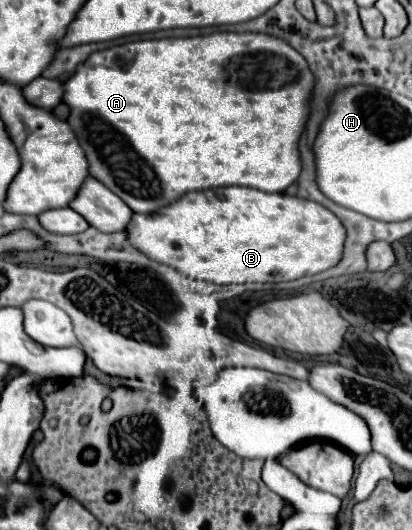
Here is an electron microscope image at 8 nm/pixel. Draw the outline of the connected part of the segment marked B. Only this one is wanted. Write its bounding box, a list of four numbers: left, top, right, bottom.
[126,187,346,285]

